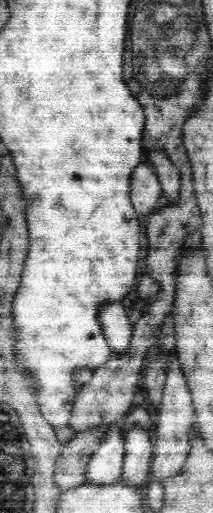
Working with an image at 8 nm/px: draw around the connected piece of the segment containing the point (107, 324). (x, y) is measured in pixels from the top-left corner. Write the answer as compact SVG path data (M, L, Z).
M105 302L99 307L99 323L103 335L112 349L120 356L129 349L133 324L128 318L129 306L119 302Z

